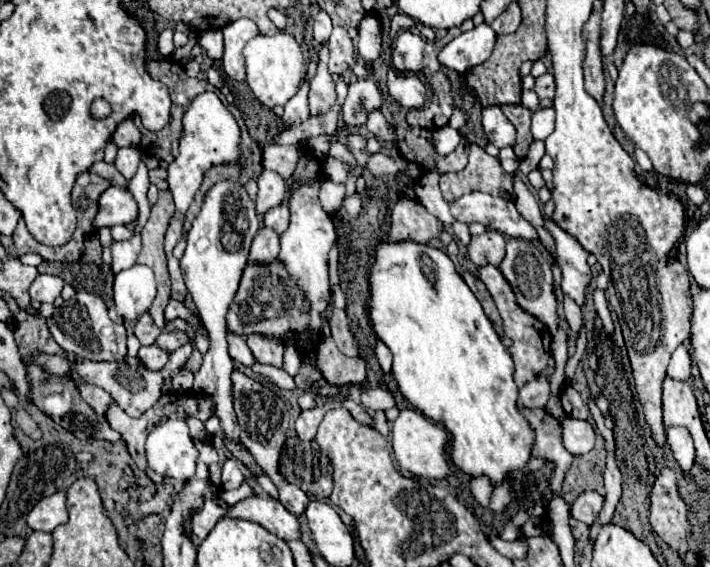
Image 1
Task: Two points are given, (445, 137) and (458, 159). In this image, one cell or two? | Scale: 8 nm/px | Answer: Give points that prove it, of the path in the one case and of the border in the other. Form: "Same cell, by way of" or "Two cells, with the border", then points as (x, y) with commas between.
Two cells, with the border (443, 157), (454, 152), (454, 150), (456, 150), (456, 148), (461, 144), (463, 137)

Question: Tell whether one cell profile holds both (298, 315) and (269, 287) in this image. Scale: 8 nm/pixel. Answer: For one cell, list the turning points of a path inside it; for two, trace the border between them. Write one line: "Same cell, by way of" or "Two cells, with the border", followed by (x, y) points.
Same cell, by way of (286, 300)

